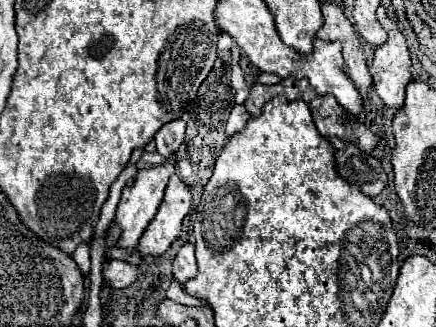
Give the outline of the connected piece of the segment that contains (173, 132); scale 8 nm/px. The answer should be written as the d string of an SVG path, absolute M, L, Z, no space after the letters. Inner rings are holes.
M172 120L172 122L164 124L154 136L156 150L162 156L176 154L178 146L182 144L182 140L184 140L184 122L182 120Z

